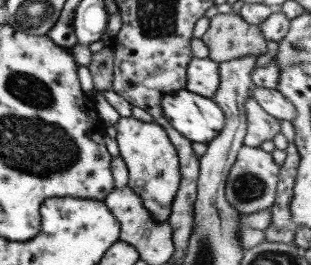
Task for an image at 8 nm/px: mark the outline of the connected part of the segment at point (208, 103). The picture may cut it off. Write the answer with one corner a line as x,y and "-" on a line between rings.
186,89
174,90
162,97
161,109
168,124
192,143
208,144
225,125
224,113
213,99

